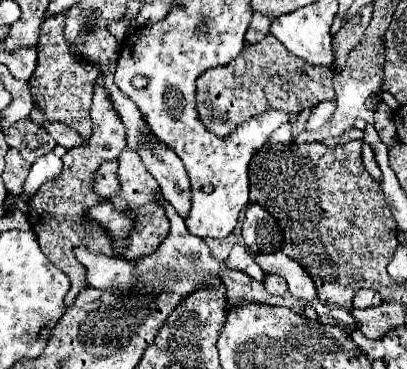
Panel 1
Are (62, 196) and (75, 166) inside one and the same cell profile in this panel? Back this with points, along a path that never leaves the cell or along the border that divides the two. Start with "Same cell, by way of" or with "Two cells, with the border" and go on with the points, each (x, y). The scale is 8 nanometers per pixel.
Same cell, by way of (72, 175)

